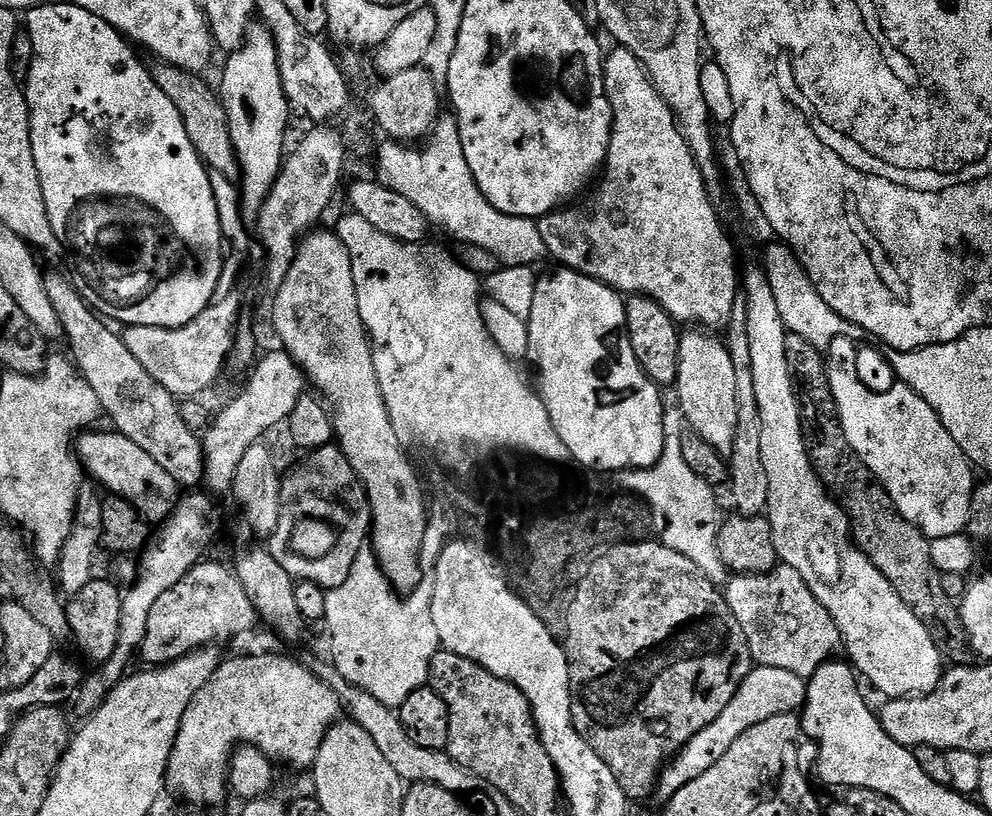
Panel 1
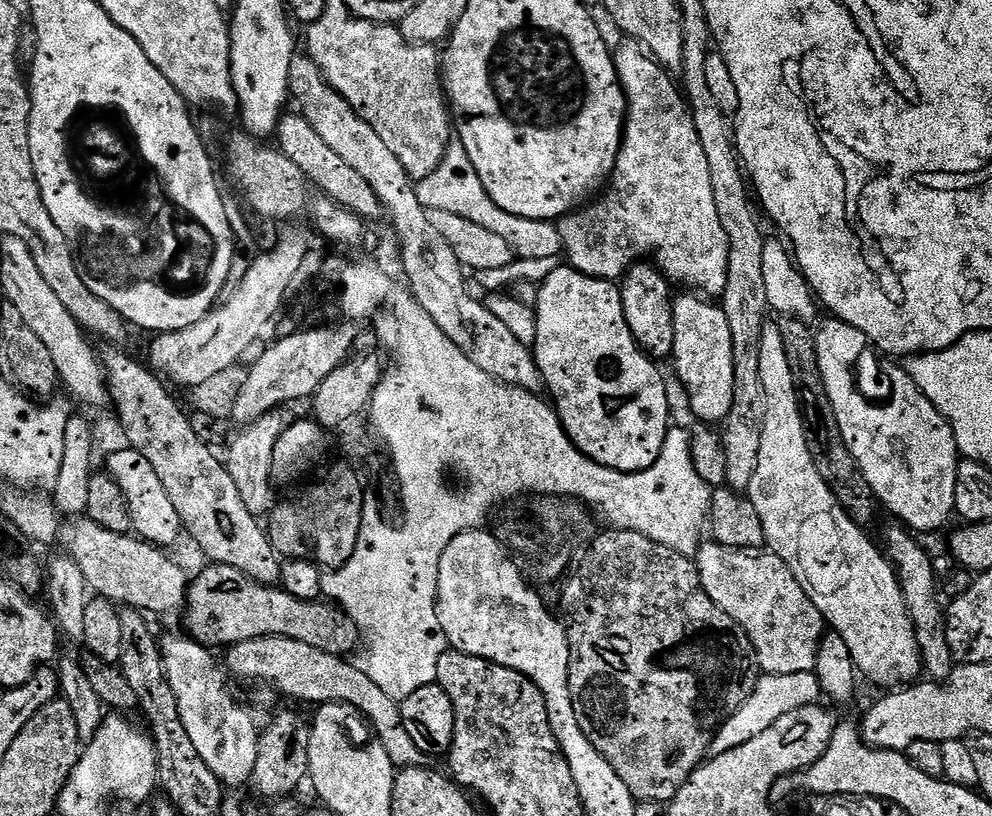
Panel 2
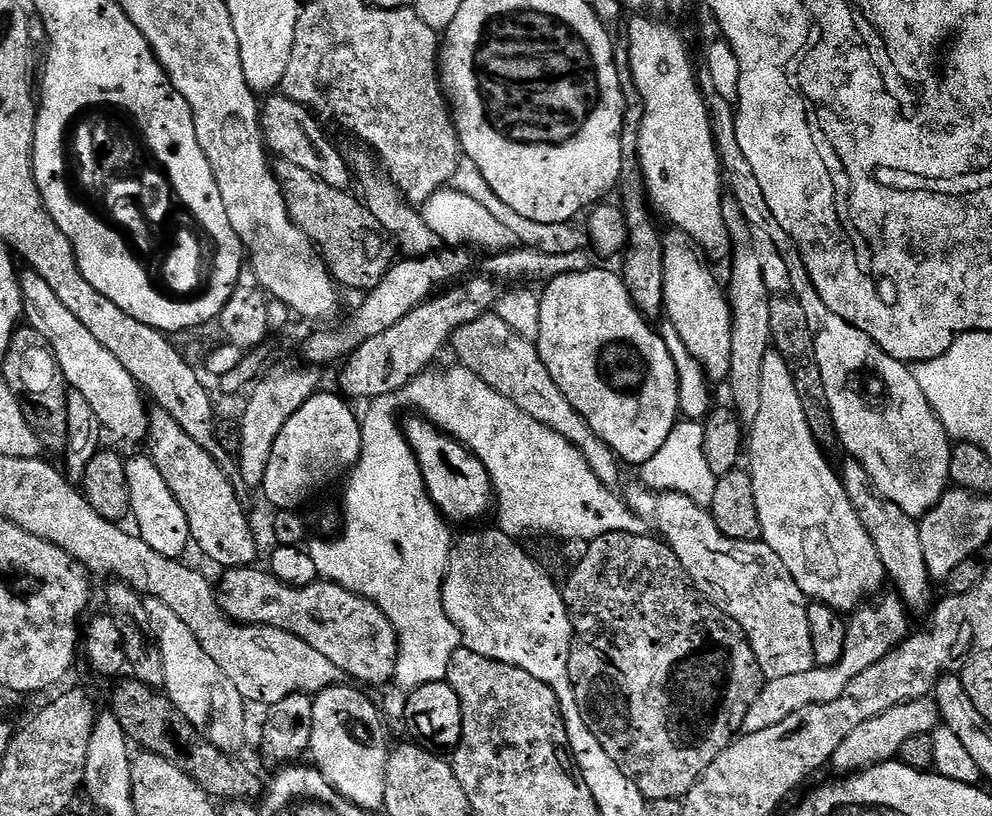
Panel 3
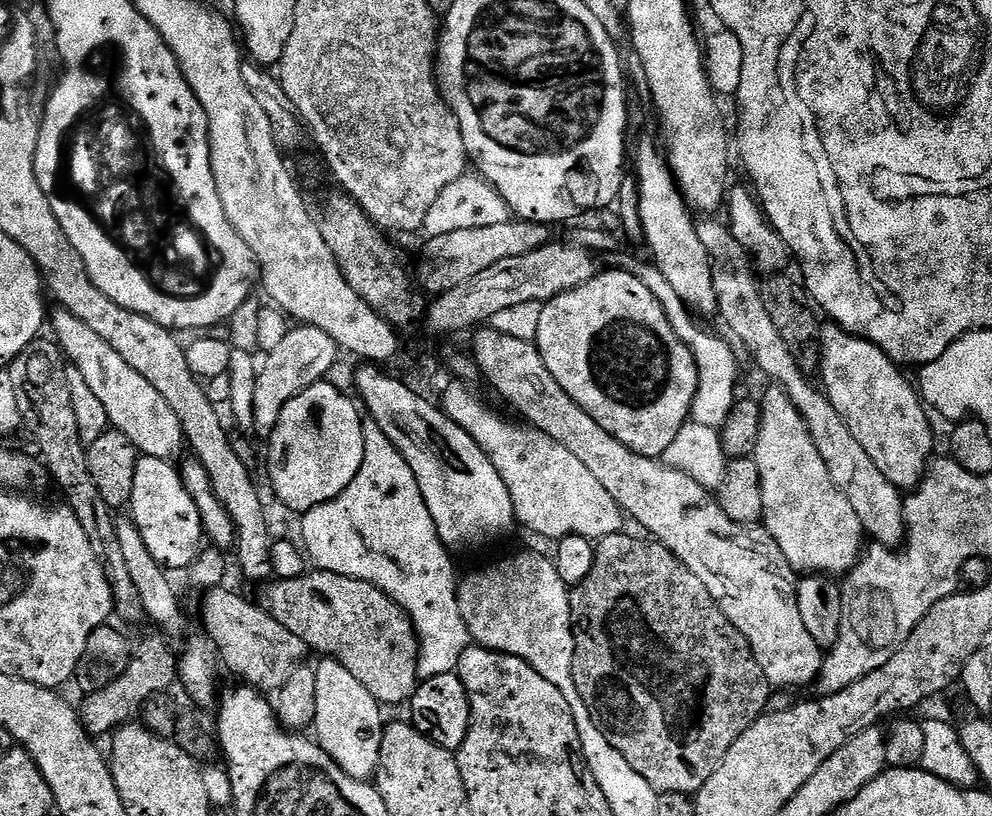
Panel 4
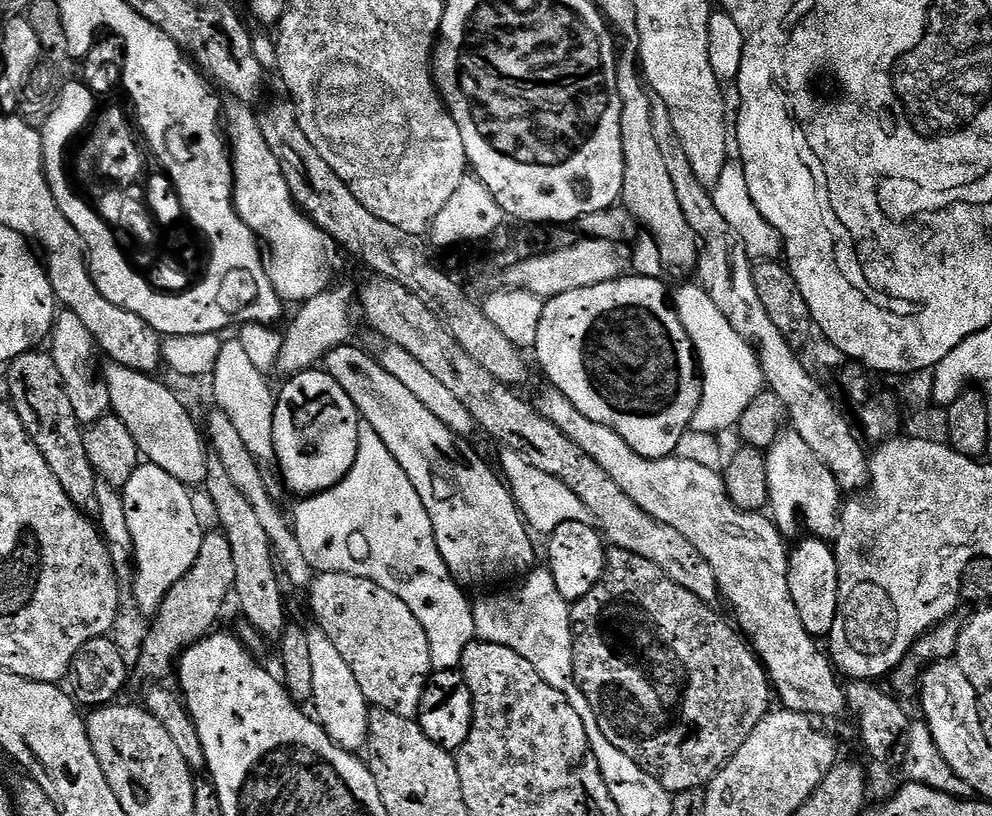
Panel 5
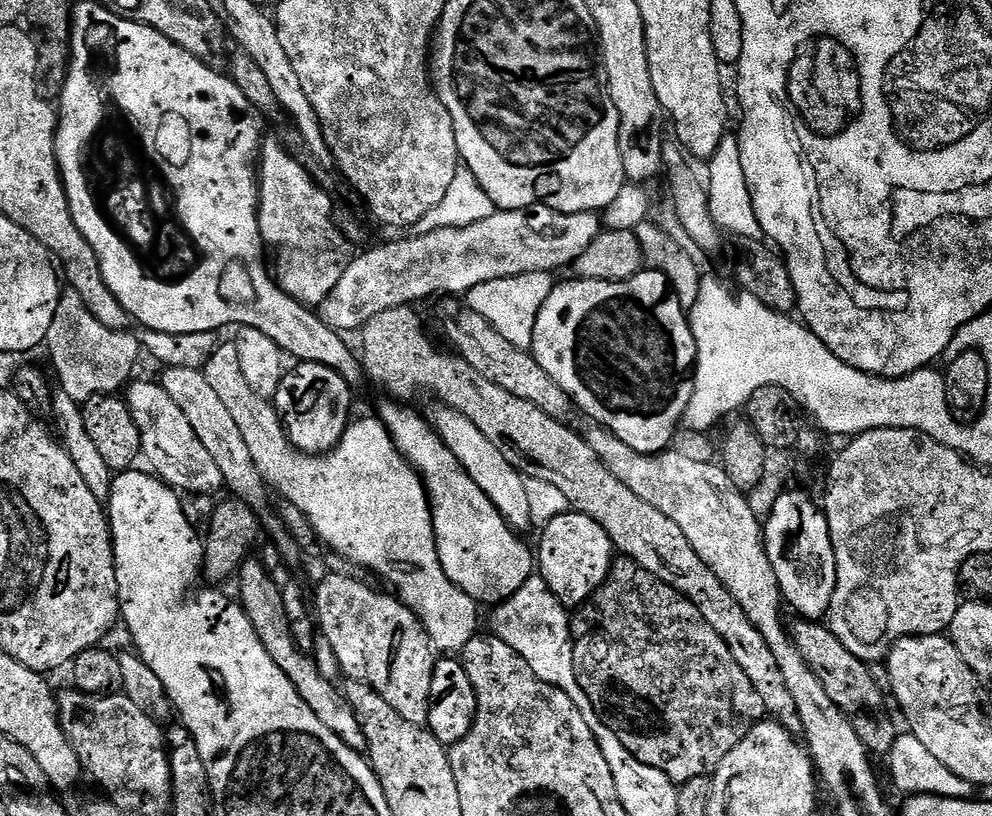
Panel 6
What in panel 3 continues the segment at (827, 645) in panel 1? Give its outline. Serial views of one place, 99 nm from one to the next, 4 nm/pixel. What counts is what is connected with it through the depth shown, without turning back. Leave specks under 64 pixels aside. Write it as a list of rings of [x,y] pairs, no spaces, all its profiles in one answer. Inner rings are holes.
[[[637,482],[622,492],[622,499],[631,512],[641,516],[645,525],[657,528],[665,544],[670,545],[678,562],[686,570],[686,574],[694,582],[694,586],[714,606],[718,606],[746,634],[750,646],[754,650],[754,658],[758,658],[758,666],[765,681],[774,678],[786,678],[786,674],[798,674],[817,667],[814,658],[814,642],[810,642],[810,618],[808,617],[809,599],[803,590],[794,582],[790,570],[786,570],[786,562],[770,550],[770,546],[755,540],[754,542],[738,542],[728,540],[722,530],[714,522],[711,511],[677,492],[653,492],[643,483]]]

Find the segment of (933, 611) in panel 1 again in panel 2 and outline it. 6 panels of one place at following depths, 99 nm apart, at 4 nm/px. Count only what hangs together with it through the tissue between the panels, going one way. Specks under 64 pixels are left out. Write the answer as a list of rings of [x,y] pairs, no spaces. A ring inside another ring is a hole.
[[[783,315],[777,324],[782,336],[782,344],[786,349],[786,359],[790,361],[790,374],[794,374],[796,397],[800,400],[800,413],[804,419],[806,446],[810,446],[810,458],[814,458],[814,466],[818,466],[818,474],[822,474],[826,486],[830,486],[830,490],[847,510],[848,515],[857,524],[868,526],[876,508],[878,512],[878,501],[872,495],[866,478],[858,470],[858,462],[854,462],[842,438],[842,430],[838,430],[838,422],[834,418],[830,398],[826,394],[823,382],[820,381],[820,373],[816,366],[815,331],[805,321],[792,316]]]

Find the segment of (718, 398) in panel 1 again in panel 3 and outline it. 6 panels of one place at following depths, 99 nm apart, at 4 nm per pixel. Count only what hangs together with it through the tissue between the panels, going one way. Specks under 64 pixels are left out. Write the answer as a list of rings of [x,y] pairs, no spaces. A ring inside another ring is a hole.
[[[672,230],[663,237],[664,242],[664,312],[667,323],[678,330],[678,339],[686,344],[686,350],[700,363],[709,381],[727,381],[730,374],[730,342],[732,341],[732,311],[728,305],[725,289],[716,281],[716,276],[707,268],[691,238],[679,230]]]

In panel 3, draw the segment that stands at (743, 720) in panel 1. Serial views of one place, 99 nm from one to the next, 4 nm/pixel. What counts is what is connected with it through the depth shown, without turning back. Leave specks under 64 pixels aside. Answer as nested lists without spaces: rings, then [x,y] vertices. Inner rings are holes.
[[[884,595],[871,597],[847,621],[849,642],[837,664],[817,666],[798,674],[786,674],[786,678],[767,681],[754,706],[750,706],[750,714],[746,714],[743,735],[758,734],[758,730],[770,730],[770,726],[778,726],[778,722],[790,718],[790,714],[798,714],[798,710],[806,710],[806,706],[822,706],[826,702],[834,702],[834,698],[841,696],[846,686],[850,686],[850,682],[858,678],[858,674],[862,674],[862,670],[870,670],[870,666],[882,662],[888,652],[894,651],[909,635],[910,613],[899,596]]]

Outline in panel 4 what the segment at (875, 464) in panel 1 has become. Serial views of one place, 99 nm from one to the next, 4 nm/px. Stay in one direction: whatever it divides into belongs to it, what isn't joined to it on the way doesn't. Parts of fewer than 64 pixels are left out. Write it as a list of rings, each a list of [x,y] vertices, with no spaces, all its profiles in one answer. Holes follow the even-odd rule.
[[[834,322],[820,328],[820,367],[819,378],[824,379],[823,387],[828,394],[828,401],[842,414],[842,422],[850,426],[850,434],[870,454],[878,470],[890,478],[894,487],[901,490],[914,490],[924,479],[933,459],[932,447],[936,440],[932,437],[932,424],[928,421],[929,409],[919,391],[903,376],[901,365],[893,362],[878,346],[874,346],[861,336],[852,336]]]

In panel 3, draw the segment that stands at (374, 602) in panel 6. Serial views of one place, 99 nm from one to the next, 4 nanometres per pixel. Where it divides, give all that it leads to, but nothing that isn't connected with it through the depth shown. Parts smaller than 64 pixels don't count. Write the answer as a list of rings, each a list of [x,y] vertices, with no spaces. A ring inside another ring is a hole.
[[[233,566],[223,573],[220,584],[218,583],[218,599],[220,608],[232,620],[239,624],[257,624],[281,628],[306,642],[306,646],[314,646],[318,654],[330,658],[338,670],[342,670],[345,677],[352,676],[361,685],[364,684],[389,684],[393,683],[396,675],[396,659],[398,658],[398,638],[390,618],[382,614],[382,610],[374,602],[354,594],[337,584],[315,582],[304,588],[292,588],[279,581],[268,570],[260,566]]]

